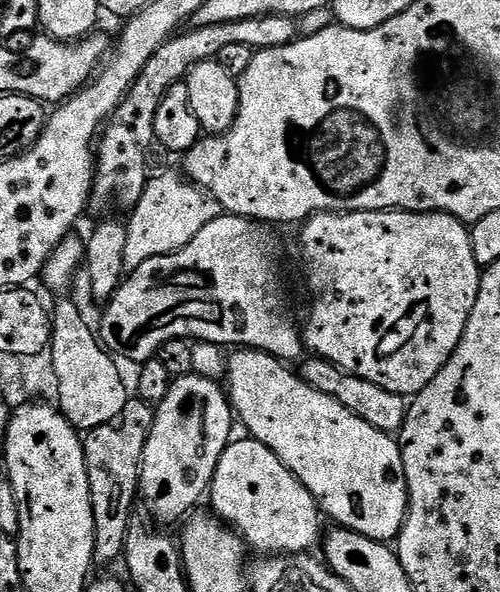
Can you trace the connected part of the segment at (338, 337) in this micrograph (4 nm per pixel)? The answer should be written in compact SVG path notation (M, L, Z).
M381 211L379 213L317 213L315 217L309 217L303 222L300 233L300 253L304 256L304 273L308 276L308 289L312 292L312 310L308 313L308 322L302 325L302 341L308 345L308 353L326 359L330 363L337 365L339 369L344 369L348 373L358 375L362 379L366 379L370 383L378 383L378 387L386 387L386 391L394 391L401 393L405 399L411 398L413 395L421 393L428 384L431 383L438 375L438 371L442 371L442 367L454 355L454 351L458 347L458 343L462 339L464 329L468 325L470 319L470 311L474 307L474 303L480 294L480 278L482 276L482 267L474 259L474 247L472 246L472 235L469 226L463 221L459 221L457 217L452 217L448 213L409 213L407 211Z

